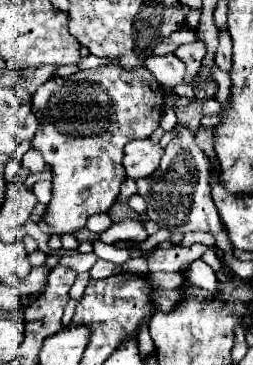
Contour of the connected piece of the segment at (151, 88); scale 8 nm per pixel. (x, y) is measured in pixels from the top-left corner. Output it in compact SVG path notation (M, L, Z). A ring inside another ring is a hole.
M102 65L70 79L48 79L32 97L34 113L38 117L38 133L32 147L38 149L52 169L52 201L46 205L42 221L54 235L72 233L86 225L90 215L108 211L116 203L120 183L126 179L122 167L124 145L134 139L146 139L158 129L164 113L164 91L148 69L126 71L120 65Z

